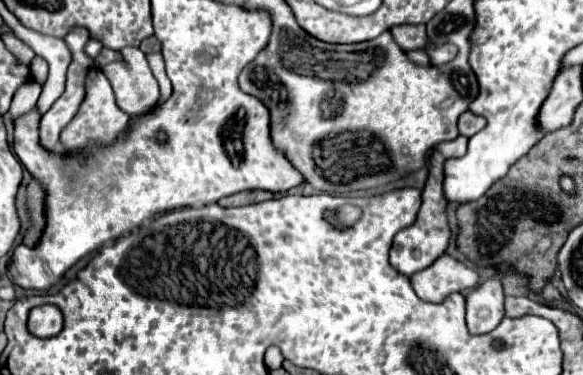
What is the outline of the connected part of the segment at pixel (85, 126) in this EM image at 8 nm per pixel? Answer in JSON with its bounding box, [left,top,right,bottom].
[61,69,127,149]

